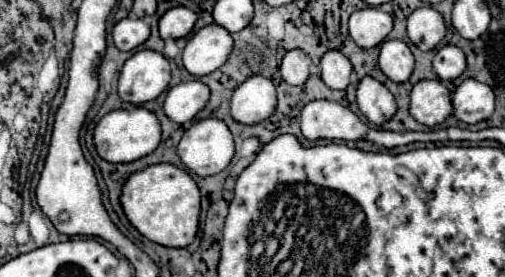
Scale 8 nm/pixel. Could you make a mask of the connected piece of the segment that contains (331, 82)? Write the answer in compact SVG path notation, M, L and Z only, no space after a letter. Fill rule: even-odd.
M330 50L330 54L322 56L322 80L332 90L346 90L352 76L352 62L338 54L338 50Z

